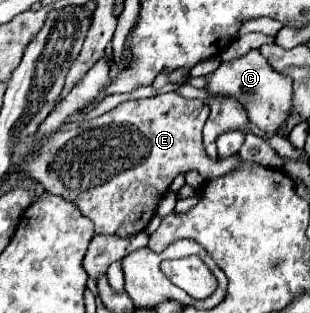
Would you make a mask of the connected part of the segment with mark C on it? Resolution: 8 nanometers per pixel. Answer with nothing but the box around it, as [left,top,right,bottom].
[204,49,292,131]

